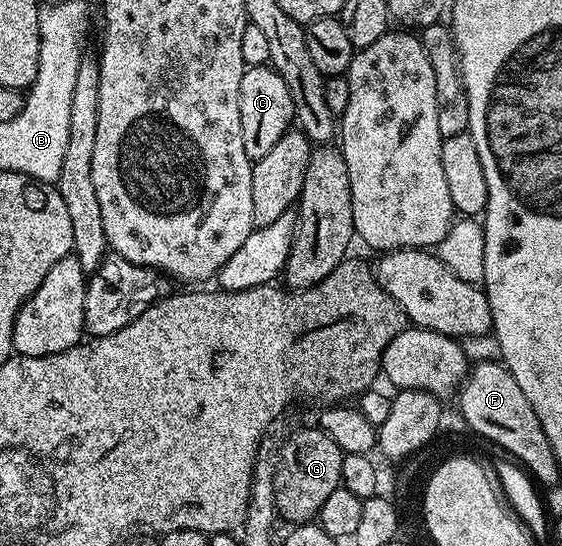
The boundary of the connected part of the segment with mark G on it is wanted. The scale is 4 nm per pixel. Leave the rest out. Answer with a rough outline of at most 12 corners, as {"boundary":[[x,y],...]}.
{"boundary":[[319,426],[273,470],[280,519],[304,524],[341,487],[345,453]]}

